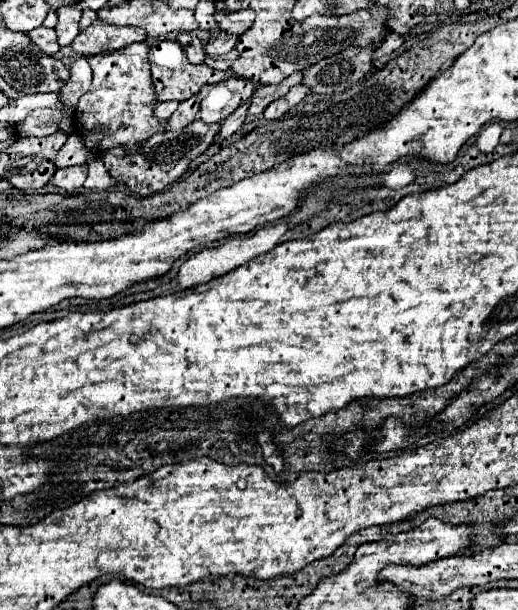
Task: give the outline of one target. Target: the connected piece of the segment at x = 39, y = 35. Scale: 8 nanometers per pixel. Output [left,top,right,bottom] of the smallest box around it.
[28,26,60,56]

